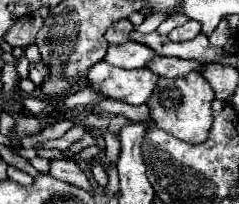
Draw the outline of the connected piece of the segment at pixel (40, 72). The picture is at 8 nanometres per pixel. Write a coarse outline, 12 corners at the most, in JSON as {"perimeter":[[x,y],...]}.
{"perimeter":[[42,62],[30,64],[30,80],[36,86],[50,76],[50,68]]}

